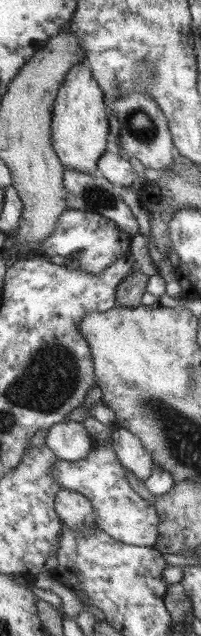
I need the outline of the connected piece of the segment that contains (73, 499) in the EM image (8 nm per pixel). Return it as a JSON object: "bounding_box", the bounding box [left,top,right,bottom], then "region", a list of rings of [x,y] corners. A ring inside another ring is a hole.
{"bounding_box":[54,488,96,532],"region":[[[62,488],[55,496],[54,510],[61,522],[74,528],[74,530],[84,532],[84,530],[88,530],[89,527],[96,524],[95,510],[91,502],[80,492]]]}

